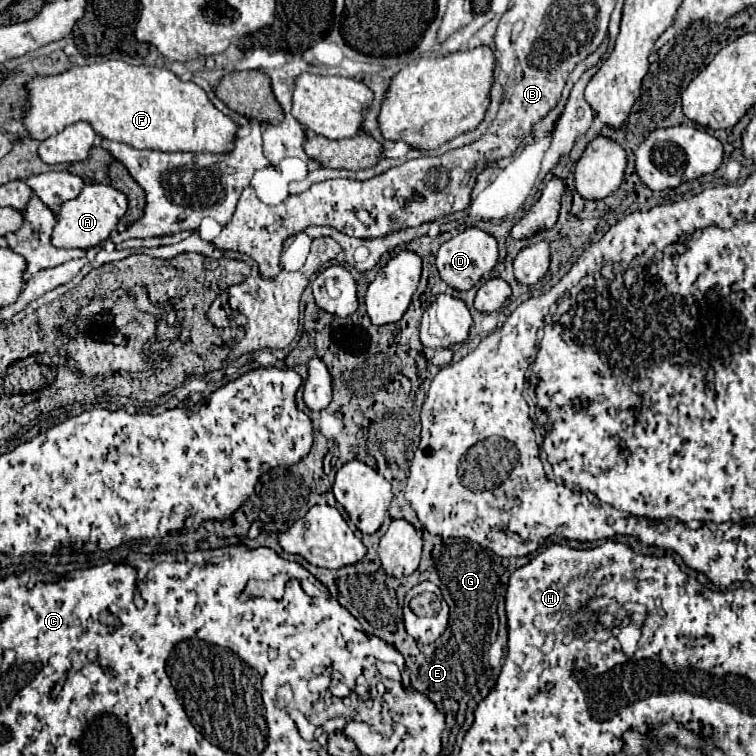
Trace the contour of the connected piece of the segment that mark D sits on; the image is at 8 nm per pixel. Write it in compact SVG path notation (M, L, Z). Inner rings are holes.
M471 227L471 229L465 229L463 233L455 235L453 239L449 239L447 243L443 243L439 247L439 253L437 253L437 271L441 275L441 279L457 289L457 291L469 291L473 285L477 285L497 263L497 241L495 237L491 237L489 233L477 229L477 227Z

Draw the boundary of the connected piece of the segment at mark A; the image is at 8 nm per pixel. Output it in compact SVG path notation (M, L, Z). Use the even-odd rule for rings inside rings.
M103 183L85 185L77 199L65 201L61 205L61 211L57 213L59 221L53 231L53 245L55 247L79 247L79 249L95 247L117 231L117 223L125 215L125 211L127 211L125 193Z

